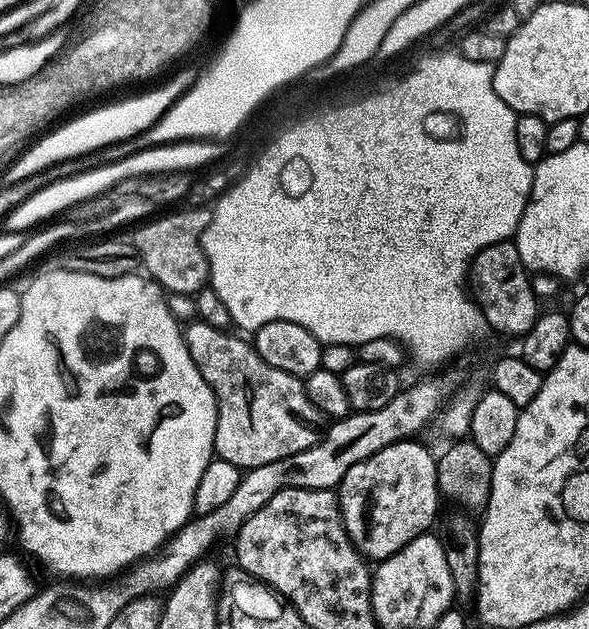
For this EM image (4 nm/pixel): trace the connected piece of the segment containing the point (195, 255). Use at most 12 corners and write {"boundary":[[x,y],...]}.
{"boundary":[[181,210],[138,225],[132,246],[168,293],[209,280],[197,233],[210,211]]}

